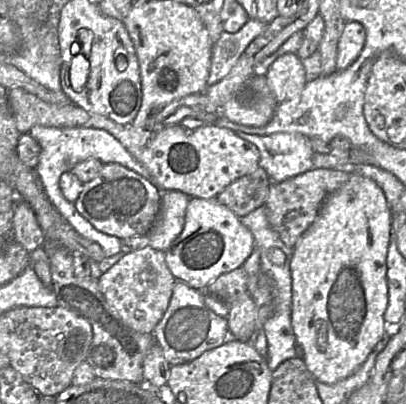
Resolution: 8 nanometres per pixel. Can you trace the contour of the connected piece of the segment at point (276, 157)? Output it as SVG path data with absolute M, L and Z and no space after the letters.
M285 132L271 135L237 133L258 147L260 166L267 171L272 182L282 182L314 168L311 138Z

